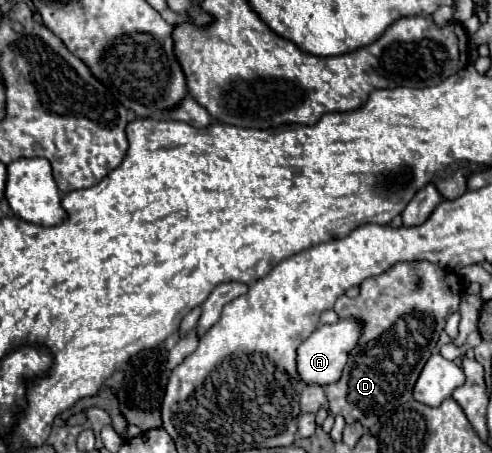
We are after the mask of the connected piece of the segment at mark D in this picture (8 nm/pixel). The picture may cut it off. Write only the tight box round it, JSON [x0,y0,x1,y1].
[325,260,467,428]

